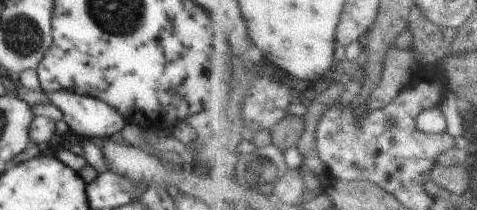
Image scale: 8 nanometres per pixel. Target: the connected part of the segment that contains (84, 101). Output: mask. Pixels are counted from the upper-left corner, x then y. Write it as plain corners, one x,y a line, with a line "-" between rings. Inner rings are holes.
57,90
48,94
48,97
50,103
61,110
68,127
81,139
108,139
119,133
127,123
115,108
91,96

